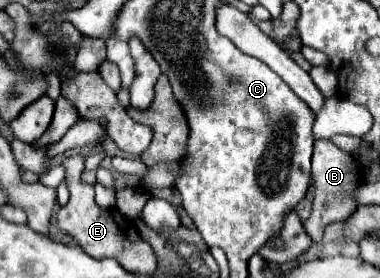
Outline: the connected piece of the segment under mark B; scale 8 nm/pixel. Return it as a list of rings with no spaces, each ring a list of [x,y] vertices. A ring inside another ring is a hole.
[[[316,140],[312,154],[312,180],[314,180],[314,204],[312,214],[306,220],[306,230],[312,232],[314,240],[320,240],[322,226],[331,222],[344,222],[357,208],[356,200],[352,198],[352,190],[360,186],[364,180],[360,172],[356,172],[356,162],[348,152],[342,152],[330,140]],[[318,220],[324,220],[318,224]],[[314,222],[314,224],[312,224]]]

